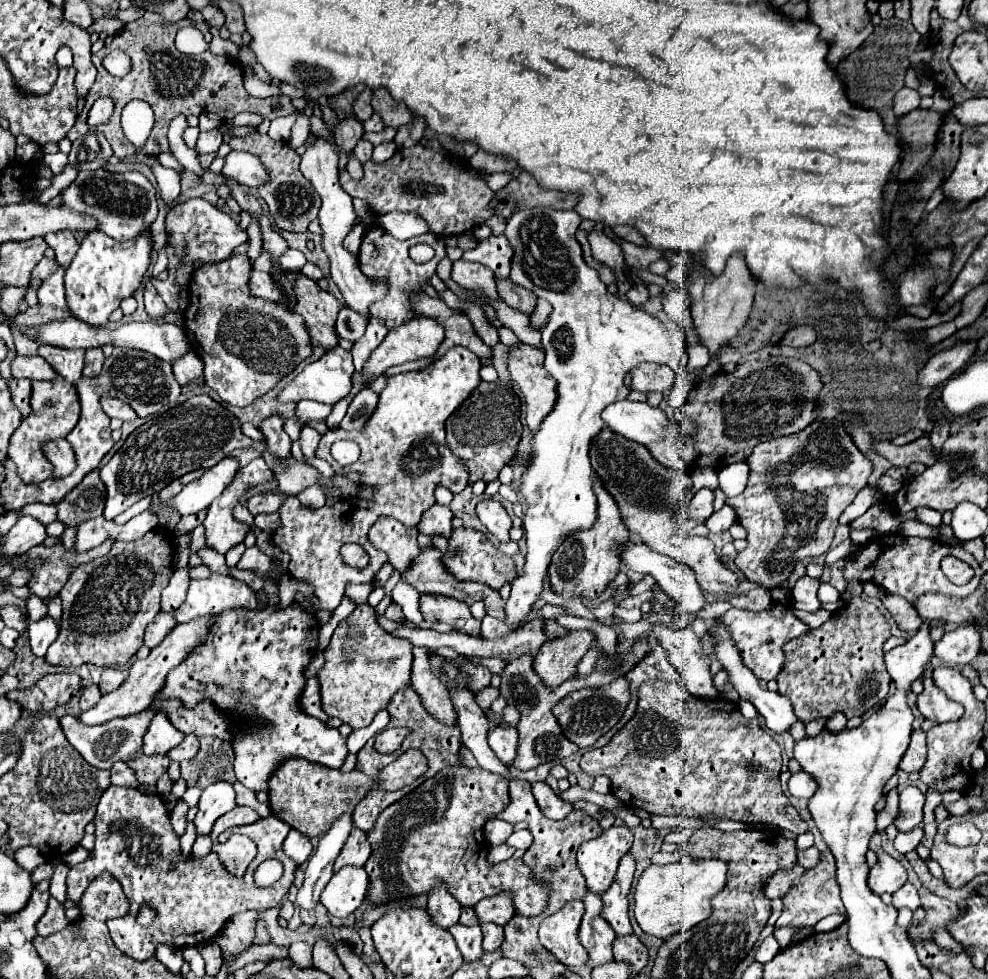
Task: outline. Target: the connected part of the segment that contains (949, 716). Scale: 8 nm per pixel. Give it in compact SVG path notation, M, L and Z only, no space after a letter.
M928 674L924 678L924 692L918 696L918 710L924 718L930 718L934 722L954 722L962 716L960 704L948 700L944 692L936 688L932 680L928 680Z

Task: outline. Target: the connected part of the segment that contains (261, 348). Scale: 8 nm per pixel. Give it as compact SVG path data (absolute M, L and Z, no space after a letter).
M232 254L228 260L218 264L202 264L194 270L194 276L188 284L188 308L184 310L184 328L192 350L204 362L204 378L218 396L234 406L248 406L254 398L268 392L276 380L290 374L302 360L312 354L312 344L308 344L308 332L300 324L300 316L276 306L274 302L252 298L248 292L248 274L250 258Z

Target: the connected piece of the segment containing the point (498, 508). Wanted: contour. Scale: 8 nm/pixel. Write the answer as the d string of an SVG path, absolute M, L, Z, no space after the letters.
M480 500L480 504L476 506L476 514L490 534L494 534L500 542L510 542L512 520L500 502Z

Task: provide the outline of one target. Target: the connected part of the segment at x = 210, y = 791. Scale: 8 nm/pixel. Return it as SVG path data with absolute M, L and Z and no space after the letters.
M220 780L206 786L198 802L198 814L194 818L198 834L208 834L216 818L232 810L234 806L236 806L236 792L230 782Z

